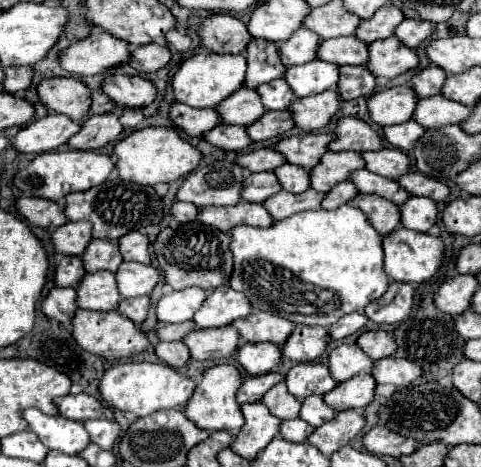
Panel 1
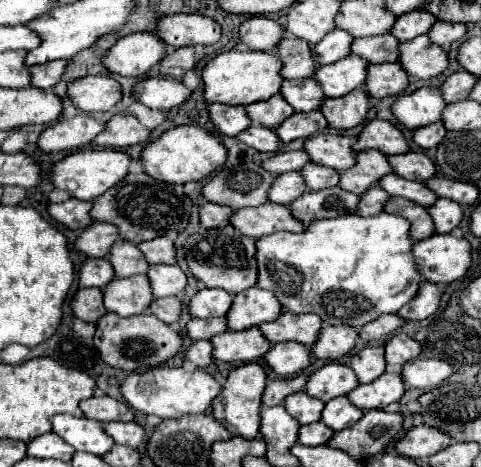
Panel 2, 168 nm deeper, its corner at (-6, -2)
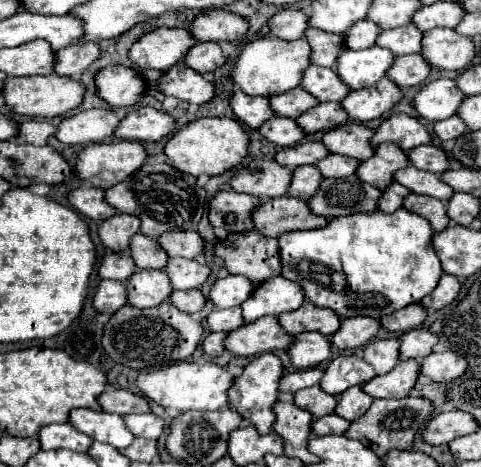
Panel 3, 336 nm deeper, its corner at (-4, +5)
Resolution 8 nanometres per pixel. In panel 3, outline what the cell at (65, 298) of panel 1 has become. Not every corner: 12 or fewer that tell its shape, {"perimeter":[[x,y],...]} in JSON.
{"perimeter":[[100,280],[92,304],[114,314],[126,304],[126,284]]}

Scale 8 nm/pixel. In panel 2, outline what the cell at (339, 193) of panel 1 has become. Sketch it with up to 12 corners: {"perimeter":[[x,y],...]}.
{"perimeter":[[374,185],[360,199],[360,215],[378,215],[384,211],[390,195]]}

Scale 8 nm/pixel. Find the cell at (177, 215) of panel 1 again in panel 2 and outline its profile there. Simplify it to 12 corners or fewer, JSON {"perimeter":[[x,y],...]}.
{"perimeter":[[204,203],[200,221],[204,229],[230,223],[234,209]]}

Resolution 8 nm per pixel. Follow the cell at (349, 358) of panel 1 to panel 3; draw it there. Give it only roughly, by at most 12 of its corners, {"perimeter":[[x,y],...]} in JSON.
{"perimeter":[[398,338],[372,340],[362,358],[376,374],[390,372],[398,360]]}

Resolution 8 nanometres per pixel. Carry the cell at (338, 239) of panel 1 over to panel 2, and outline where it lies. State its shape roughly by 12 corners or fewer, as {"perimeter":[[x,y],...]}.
{"perimeter":[[400,215],[256,241],[284,311],[362,327],[424,281]]}

